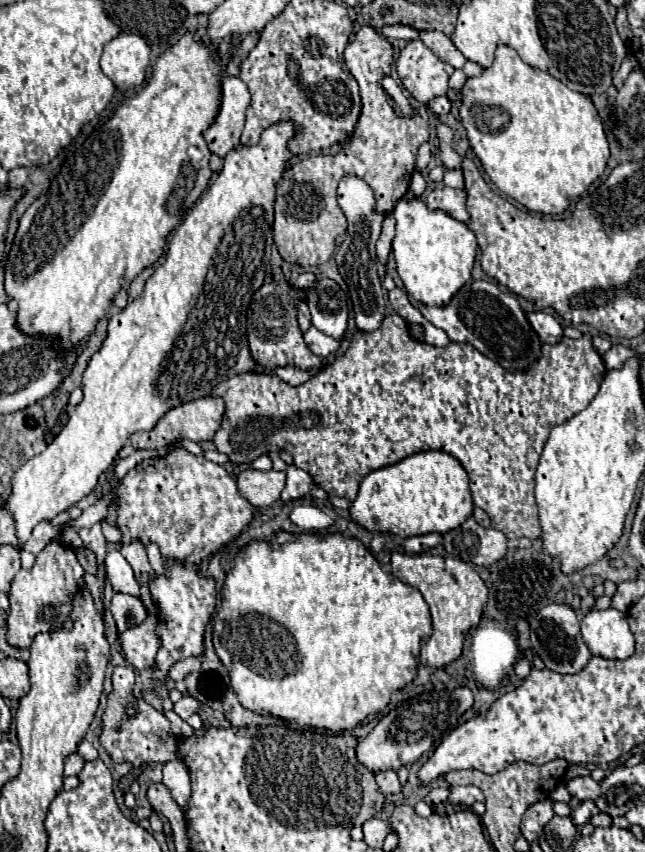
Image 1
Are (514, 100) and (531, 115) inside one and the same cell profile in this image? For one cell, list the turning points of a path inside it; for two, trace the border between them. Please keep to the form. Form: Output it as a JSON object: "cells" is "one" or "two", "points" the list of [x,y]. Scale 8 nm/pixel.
{"cells":"one","points":[[526,107]]}

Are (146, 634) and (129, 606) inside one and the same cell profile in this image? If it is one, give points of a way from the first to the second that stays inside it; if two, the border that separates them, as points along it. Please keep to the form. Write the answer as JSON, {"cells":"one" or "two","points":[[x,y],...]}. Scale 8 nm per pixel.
{"cells":"two","points":[[119,633],[124,632],[124,630],[128,630],[128,628],[136,627],[138,626],[138,624],[143,624],[148,614]]}

